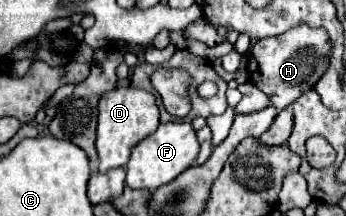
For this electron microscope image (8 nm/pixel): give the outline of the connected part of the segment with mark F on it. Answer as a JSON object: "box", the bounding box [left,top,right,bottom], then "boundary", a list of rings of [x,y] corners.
{"box":[126,122,198,190],"boundary":[[[168,122],[160,124],[154,134],[140,140],[130,154],[130,160],[126,164],[126,184],[130,188],[146,188],[156,190],[162,184],[168,184],[174,180],[180,172],[190,168],[198,156],[198,140],[196,130],[188,122]]]}

